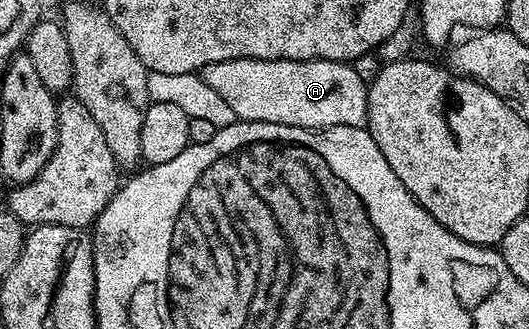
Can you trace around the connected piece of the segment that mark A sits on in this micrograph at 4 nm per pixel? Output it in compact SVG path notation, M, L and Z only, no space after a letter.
M233 59L204 65L200 74L232 108L235 120L320 131L324 127L365 127L368 83L354 67L331 59Z

